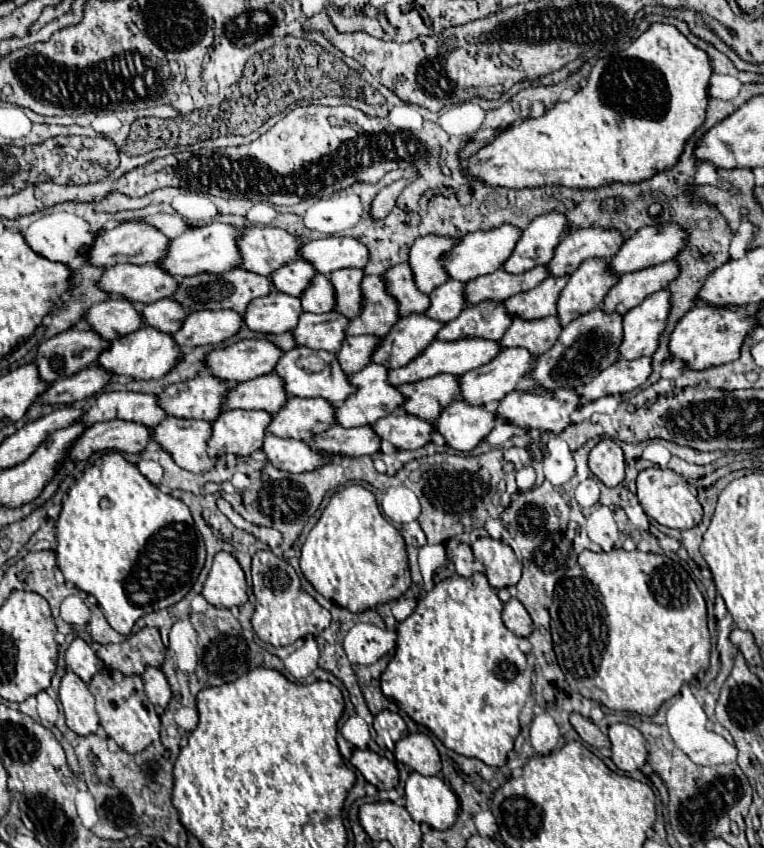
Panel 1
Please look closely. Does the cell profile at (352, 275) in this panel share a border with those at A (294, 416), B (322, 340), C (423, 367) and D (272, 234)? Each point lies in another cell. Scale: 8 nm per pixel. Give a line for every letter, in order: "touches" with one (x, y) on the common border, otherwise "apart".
A: apart
B: touches (342, 314)
C: apart
D: apart

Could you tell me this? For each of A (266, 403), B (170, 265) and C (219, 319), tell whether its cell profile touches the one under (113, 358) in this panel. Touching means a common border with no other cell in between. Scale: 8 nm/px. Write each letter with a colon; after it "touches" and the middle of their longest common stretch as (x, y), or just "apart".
A: apart
B: apart
C: touches (176, 342)

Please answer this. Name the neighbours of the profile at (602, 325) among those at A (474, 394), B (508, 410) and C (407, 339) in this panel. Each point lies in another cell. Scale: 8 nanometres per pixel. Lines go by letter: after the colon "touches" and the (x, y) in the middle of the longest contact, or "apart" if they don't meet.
A: touches (532, 366)
B: touches (559, 387)
C: apart

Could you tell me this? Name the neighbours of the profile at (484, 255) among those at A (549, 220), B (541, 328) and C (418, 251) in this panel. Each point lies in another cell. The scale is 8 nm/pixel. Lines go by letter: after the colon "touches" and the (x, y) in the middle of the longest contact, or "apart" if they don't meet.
A: touches (513, 249)
B: apart
C: touches (444, 256)

